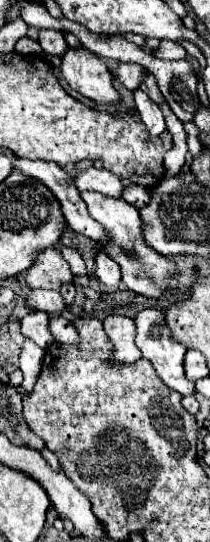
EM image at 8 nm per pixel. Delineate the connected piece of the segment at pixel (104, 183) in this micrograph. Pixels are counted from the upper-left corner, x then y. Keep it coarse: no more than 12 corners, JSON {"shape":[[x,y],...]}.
{"shape":[[105,168],[71,176],[77,190],[119,198],[121,178]]}

